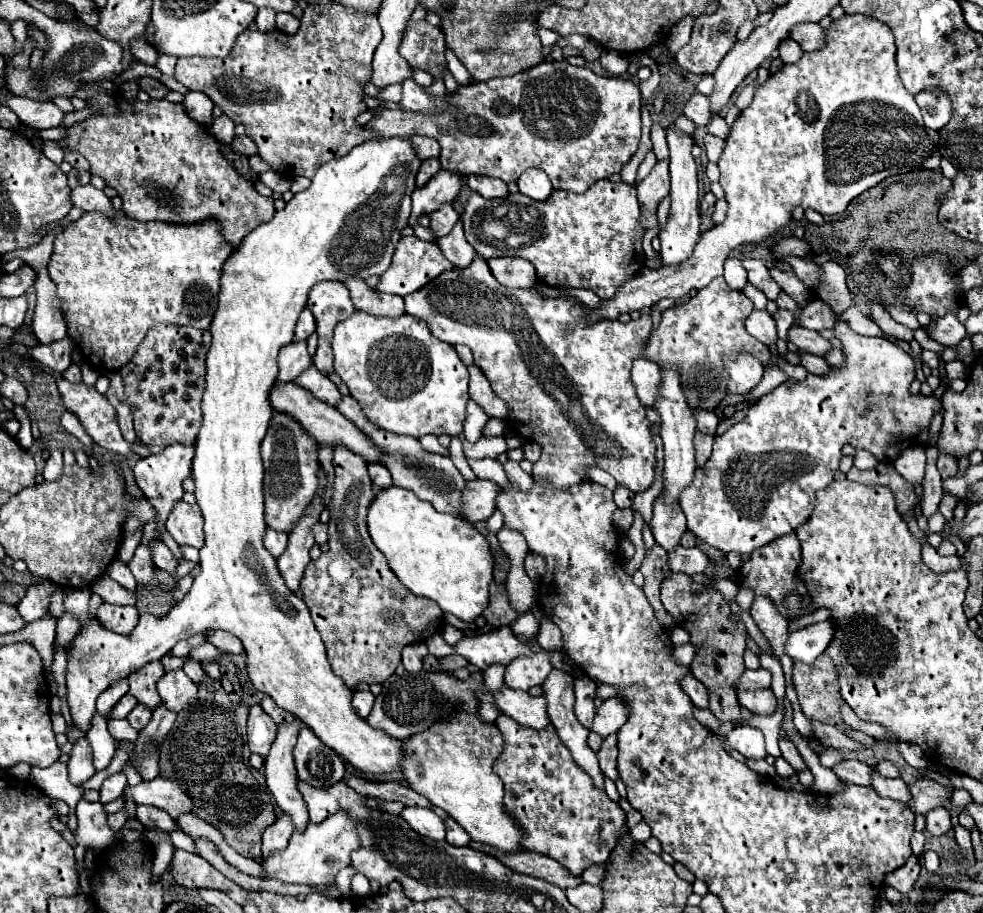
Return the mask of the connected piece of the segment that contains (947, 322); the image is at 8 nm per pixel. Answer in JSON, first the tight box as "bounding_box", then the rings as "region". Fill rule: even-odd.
{"bounding_box":[931,312,967,346],"region":[[[947,312],[945,316],[941,316],[931,328],[931,338],[943,346],[955,346],[965,336],[967,336],[967,328],[963,322],[959,322],[955,312]]]}

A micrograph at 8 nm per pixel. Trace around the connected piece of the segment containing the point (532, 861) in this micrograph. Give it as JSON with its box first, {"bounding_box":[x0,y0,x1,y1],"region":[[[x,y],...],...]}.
{"bounding_box":[471,842,583,888],"region":[[[471,842],[471,848],[477,848],[477,850],[483,850],[487,854],[493,854],[497,856],[499,860],[503,860],[503,864],[507,864],[511,870],[517,870],[517,872],[523,872],[523,874],[529,874],[529,876],[537,876],[537,878],[543,878],[559,888],[575,888],[579,884],[583,884],[581,876],[573,876],[565,866],[561,866],[557,860],[549,858],[549,856],[543,856],[543,854],[531,854],[531,852],[517,852],[515,856],[505,856],[503,852],[495,852],[493,848],[487,848],[485,844],[479,844],[479,842]]]}

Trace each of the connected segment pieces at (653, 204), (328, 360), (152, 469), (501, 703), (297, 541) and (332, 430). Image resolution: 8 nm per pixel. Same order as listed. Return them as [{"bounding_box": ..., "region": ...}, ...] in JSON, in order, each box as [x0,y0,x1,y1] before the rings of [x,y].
[{"bounding_box":[637,160,669,230],"region":[[[659,160],[649,176],[637,184],[643,230],[657,228],[657,206],[665,196],[669,196],[669,160]]]},{"bounding_box":[307,282,353,374],"region":[[[319,282],[311,288],[307,308],[317,320],[317,334],[319,334],[319,348],[313,356],[313,364],[323,372],[329,374],[333,368],[333,328],[353,314],[353,302],[349,298],[349,290],[343,282]]]},{"bounding_box":[135,444,193,522],"region":[[[173,444],[173,446],[167,446],[159,454],[151,454],[147,458],[141,458],[135,464],[135,482],[141,488],[143,496],[155,506],[159,522],[165,522],[167,520],[167,516],[169,516],[169,512],[173,508],[175,498],[181,498],[183,496],[181,482],[191,476],[191,460],[193,460],[193,446]]]},{"bounding_box":[489,684,549,730],"region":[[[503,684],[497,692],[489,692],[495,698],[497,710],[509,718],[513,718],[515,722],[519,722],[521,726],[533,728],[533,730],[541,730],[549,724],[547,720],[547,704],[543,700],[543,696],[533,698],[523,690],[513,690],[507,684]]]},{"bounding_box":[277,500,323,592],"region":[[[315,500],[315,504],[311,504],[311,512],[307,512],[307,516],[303,516],[303,520],[299,520],[299,524],[291,530],[289,544],[287,544],[285,552],[277,558],[279,572],[291,592],[299,590],[305,568],[311,562],[309,550],[315,544],[313,536],[311,536],[311,526],[319,522],[321,510],[323,510],[321,500]]]},{"bounding_box":[271,382,385,464],"region":[[[275,382],[275,388],[271,388],[271,406],[279,412],[287,412],[289,416],[295,416],[295,420],[299,420],[303,424],[303,428],[307,428],[307,432],[311,432],[311,436],[315,436],[315,440],[319,444],[329,444],[329,446],[345,446],[347,450],[355,452],[357,456],[361,456],[367,464],[371,462],[383,462],[385,450],[375,446],[371,436],[367,436],[361,428],[357,428],[351,420],[347,420],[335,406],[325,404],[321,400],[317,400],[309,390],[299,388],[293,382]]]}]

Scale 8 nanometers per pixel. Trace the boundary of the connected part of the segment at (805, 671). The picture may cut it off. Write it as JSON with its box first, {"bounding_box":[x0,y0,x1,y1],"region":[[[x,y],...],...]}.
{"bounding_box":[793,654,843,730],"region":[[[821,654],[815,664],[795,662],[793,684],[799,696],[801,710],[807,718],[817,718],[843,730],[843,722],[839,716],[839,700],[835,700],[835,696],[839,694],[837,672],[827,654]]]}

